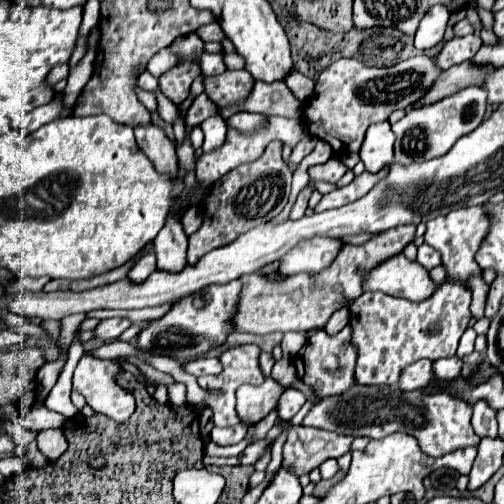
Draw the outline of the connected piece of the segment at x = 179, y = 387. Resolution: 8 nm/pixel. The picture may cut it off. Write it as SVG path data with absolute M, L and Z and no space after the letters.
M171 383L167 385L167 393L169 393L169 401L175 405L185 405L185 385L183 383Z

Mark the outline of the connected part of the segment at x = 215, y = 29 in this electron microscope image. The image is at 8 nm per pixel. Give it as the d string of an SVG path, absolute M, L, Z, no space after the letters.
M209 23L207 27L199 27L199 31L195 35L203 41L221 41L221 39L225 39L225 35L221 33L221 27L217 23Z

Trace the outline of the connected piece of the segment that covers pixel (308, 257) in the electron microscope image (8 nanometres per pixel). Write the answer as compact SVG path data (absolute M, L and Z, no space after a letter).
M315 237L299 243L295 251L289 251L279 259L277 273L281 275L295 275L299 271L309 271L317 273L323 267L329 267L331 261L337 257L337 251L343 247L339 239L329 239L329 237Z

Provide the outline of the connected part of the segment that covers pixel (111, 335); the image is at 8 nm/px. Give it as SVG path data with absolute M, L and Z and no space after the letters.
M115 317L115 319L105 319L97 325L95 329L95 335L97 339L103 339L103 341L115 341L119 339L119 335L131 327L131 321L129 319L121 319L121 317Z

